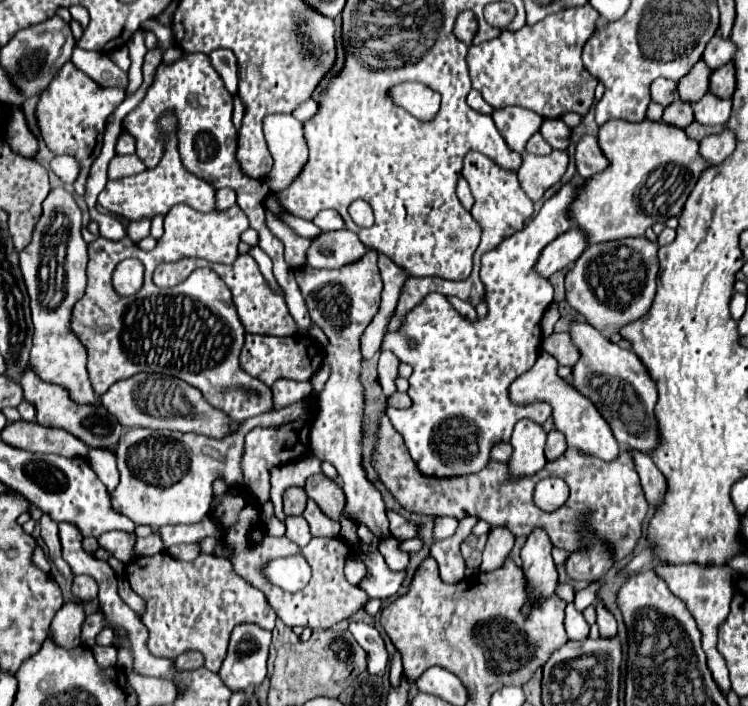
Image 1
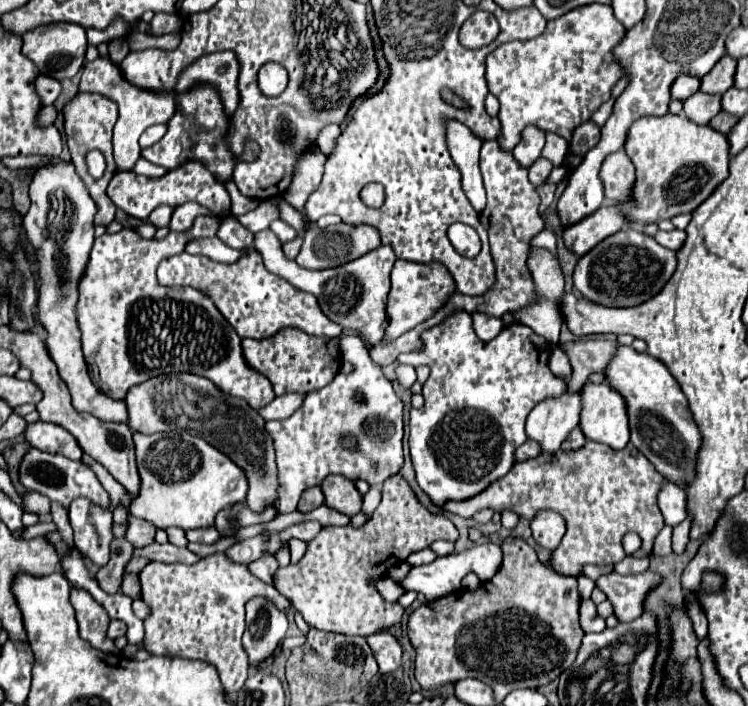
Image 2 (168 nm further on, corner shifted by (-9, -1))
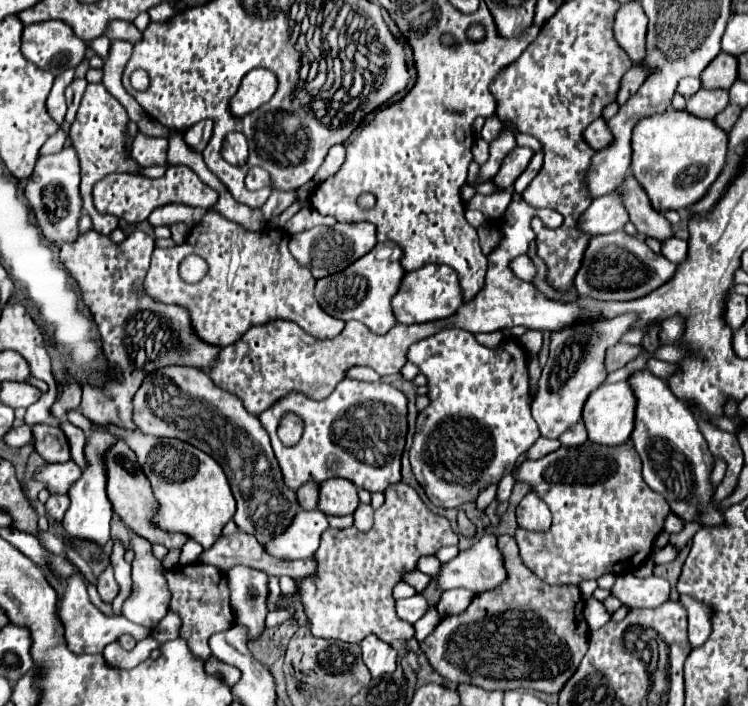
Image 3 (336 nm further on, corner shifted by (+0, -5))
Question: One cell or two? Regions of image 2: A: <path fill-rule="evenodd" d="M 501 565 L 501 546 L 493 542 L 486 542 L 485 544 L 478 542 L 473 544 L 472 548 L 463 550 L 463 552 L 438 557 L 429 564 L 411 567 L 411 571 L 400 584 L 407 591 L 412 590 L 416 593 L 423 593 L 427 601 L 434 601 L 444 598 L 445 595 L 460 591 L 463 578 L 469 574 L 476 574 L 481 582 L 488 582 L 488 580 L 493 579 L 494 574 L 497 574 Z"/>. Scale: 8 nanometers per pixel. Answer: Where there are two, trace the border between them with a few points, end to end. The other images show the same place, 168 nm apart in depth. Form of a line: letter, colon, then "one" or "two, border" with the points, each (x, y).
A: one

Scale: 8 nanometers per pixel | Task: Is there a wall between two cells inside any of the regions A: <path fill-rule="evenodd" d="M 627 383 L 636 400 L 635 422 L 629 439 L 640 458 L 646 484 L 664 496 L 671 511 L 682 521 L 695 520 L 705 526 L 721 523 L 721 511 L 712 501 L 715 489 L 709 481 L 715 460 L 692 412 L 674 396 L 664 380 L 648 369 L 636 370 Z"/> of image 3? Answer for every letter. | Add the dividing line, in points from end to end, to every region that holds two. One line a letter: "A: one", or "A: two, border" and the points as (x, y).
A: one

